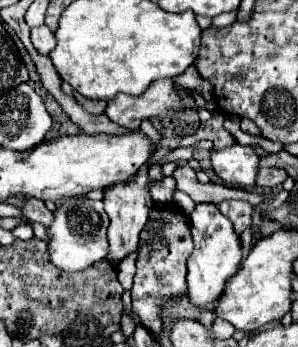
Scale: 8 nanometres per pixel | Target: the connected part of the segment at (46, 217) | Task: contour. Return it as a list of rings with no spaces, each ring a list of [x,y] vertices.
[[[28,199],[28,203],[16,203],[18,207],[22,207],[24,215],[30,219],[30,221],[38,221],[42,223],[44,227],[50,227],[52,221],[54,221],[54,215],[46,209],[44,201],[40,199]]]

